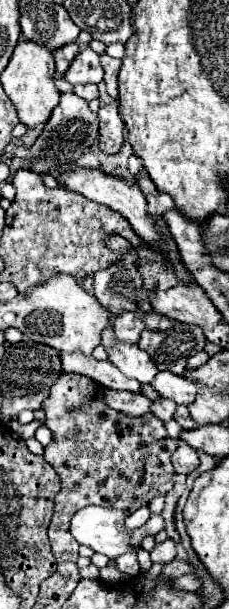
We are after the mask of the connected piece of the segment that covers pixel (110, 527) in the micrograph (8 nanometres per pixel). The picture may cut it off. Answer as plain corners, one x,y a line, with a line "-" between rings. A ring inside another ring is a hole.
87,506
71,520
71,534
79,544
93,548
99,554
117,558
125,552
137,552
143,570
151,568
149,552
141,546
131,546
131,530
125,526
123,510

